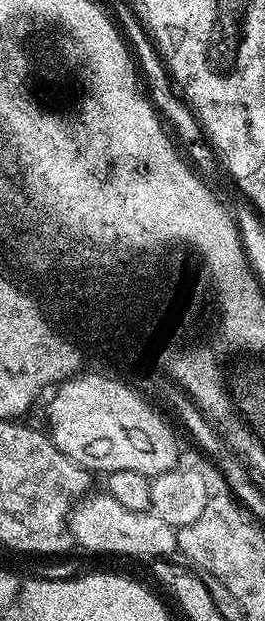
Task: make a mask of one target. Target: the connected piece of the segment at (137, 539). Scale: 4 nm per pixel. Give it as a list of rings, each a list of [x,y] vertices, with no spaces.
[[[106,493],[88,494],[72,506],[69,516],[71,538],[87,551],[104,551],[107,555],[140,555],[151,559],[154,555],[171,557],[175,555],[179,542],[175,536],[176,528],[165,525],[161,517],[152,511],[134,511],[125,509],[121,501]]]

